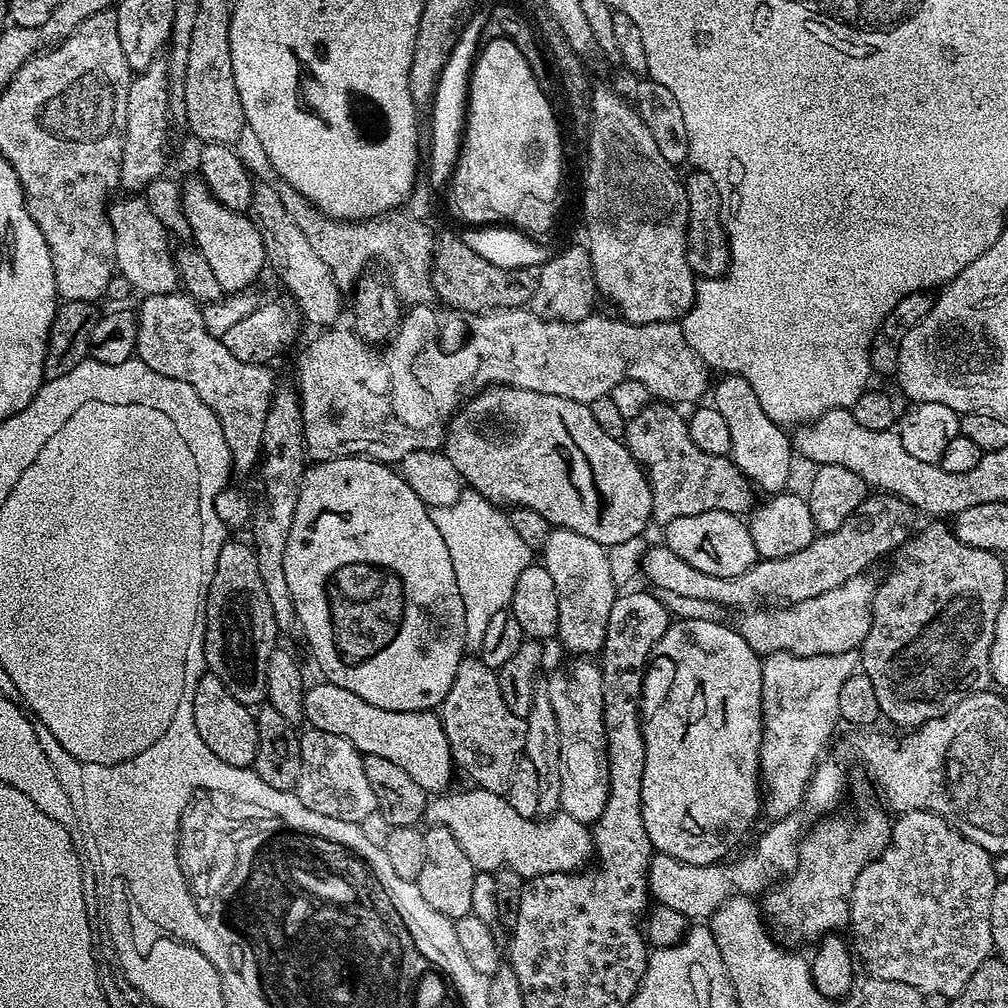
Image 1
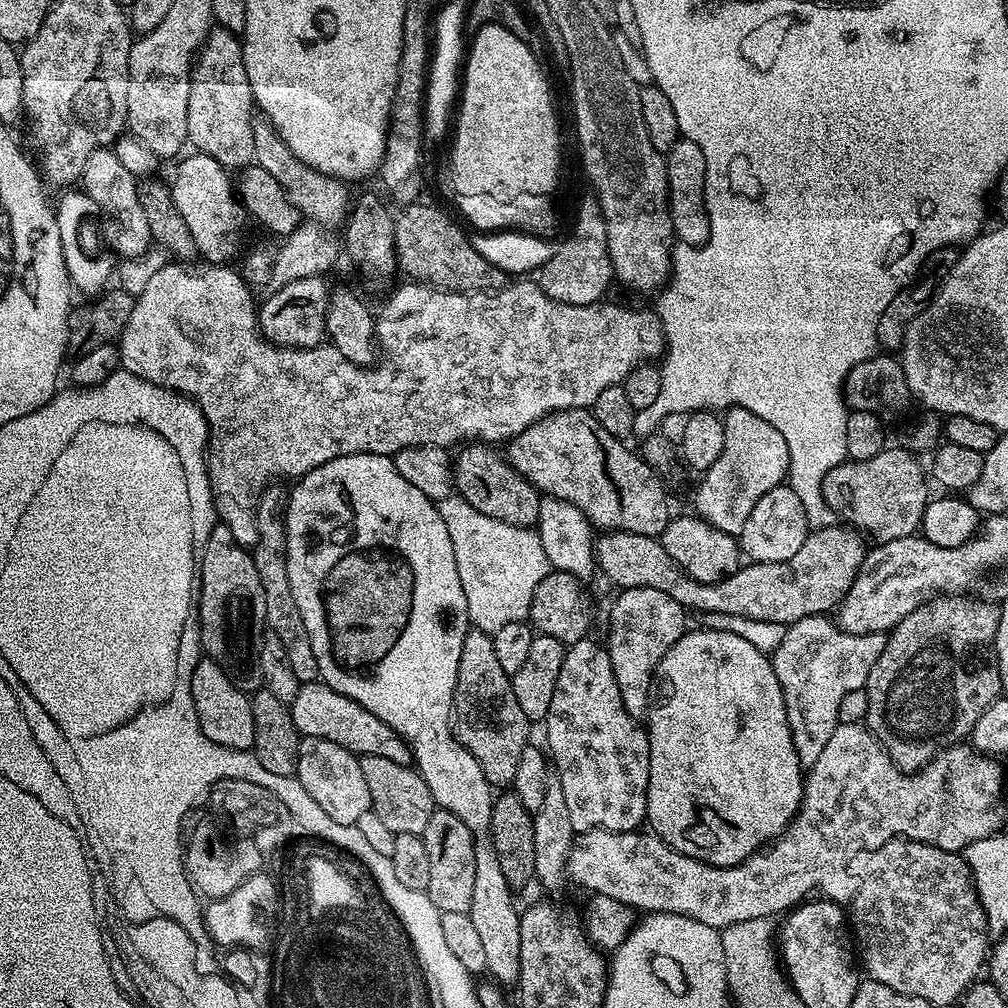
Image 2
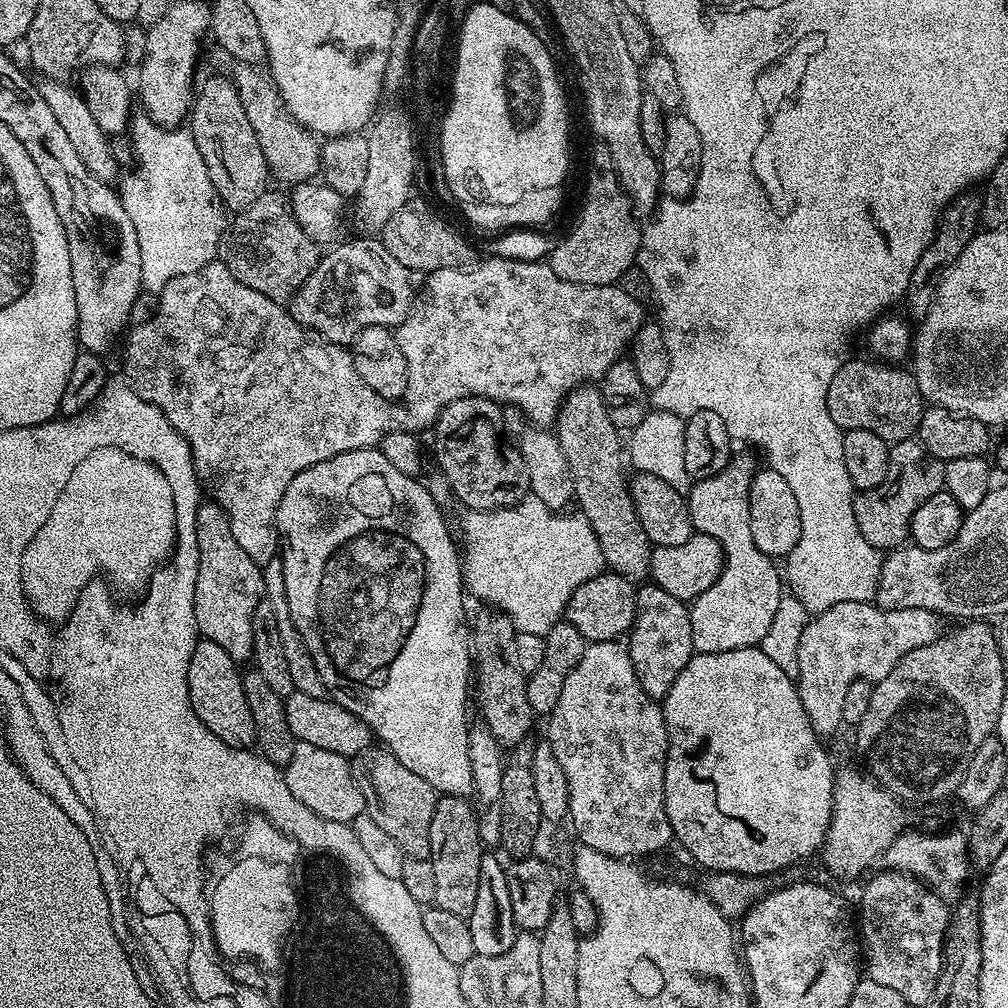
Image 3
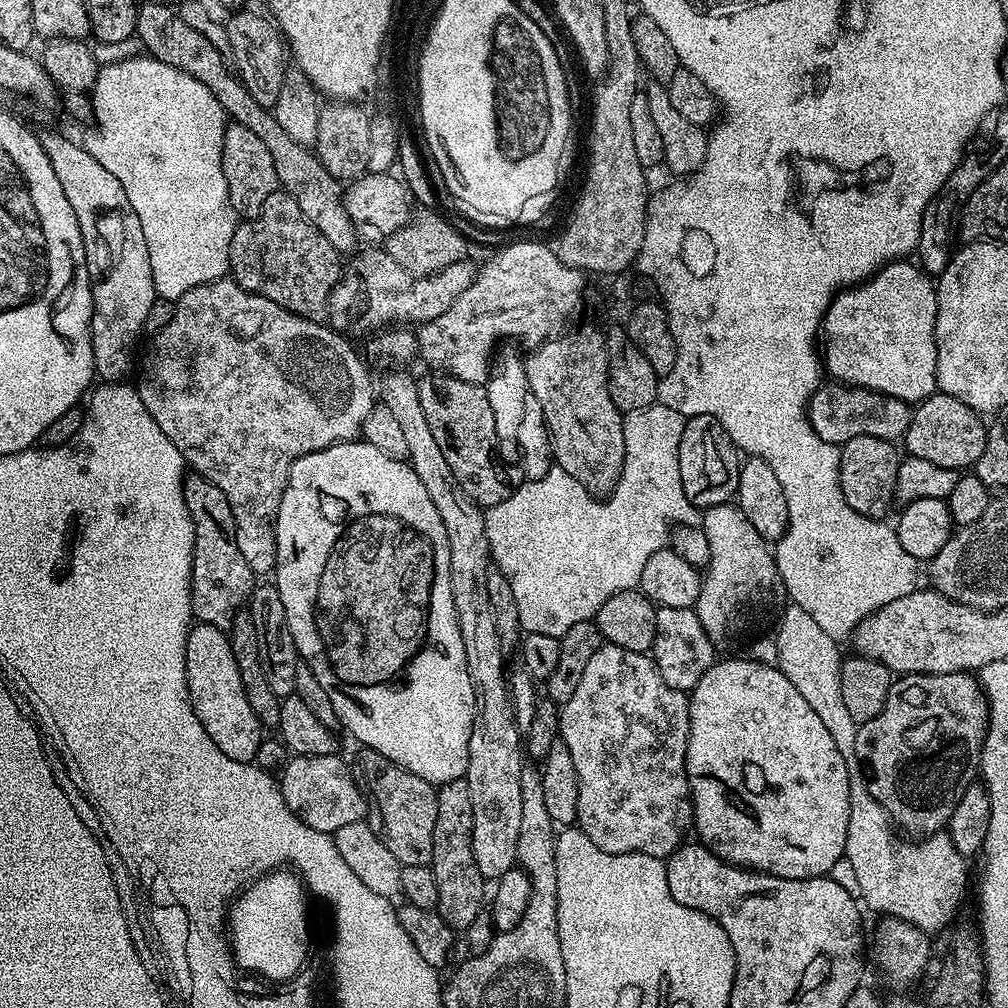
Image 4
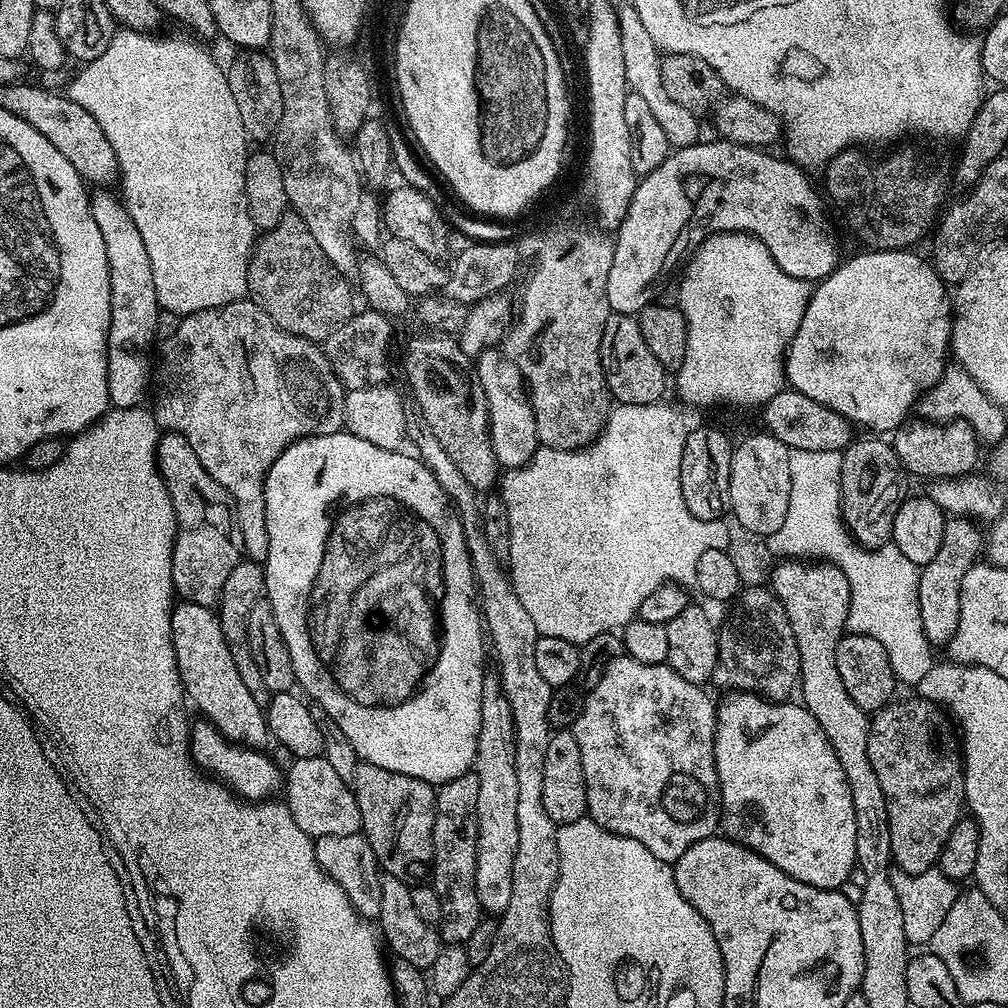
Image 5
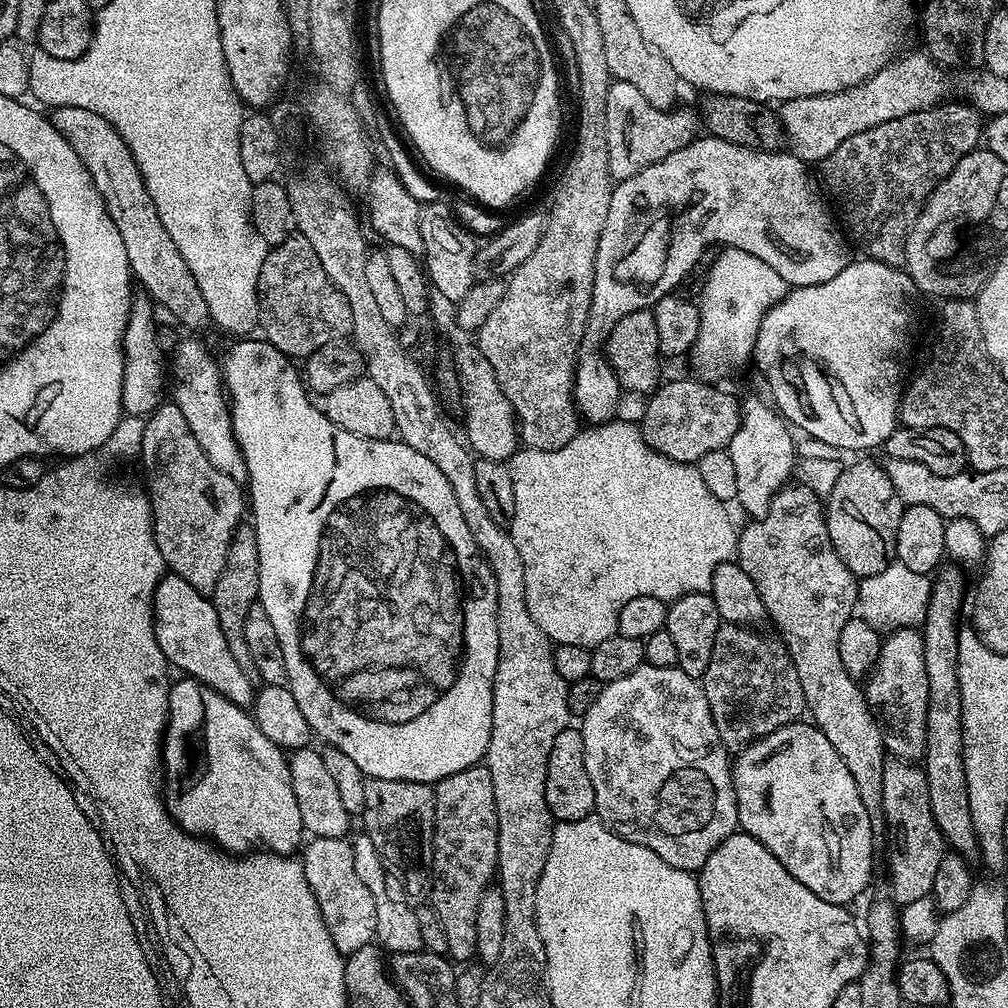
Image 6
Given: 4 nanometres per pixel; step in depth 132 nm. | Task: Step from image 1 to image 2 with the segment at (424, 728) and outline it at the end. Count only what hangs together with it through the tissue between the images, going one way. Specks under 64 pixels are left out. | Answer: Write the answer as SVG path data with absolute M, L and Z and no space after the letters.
M317 682L314 684L301 684L294 702L290 705L294 726L301 737L313 736L326 738L326 742L338 742L346 750L355 752L357 756L377 756L390 758L390 762L411 765L414 757L412 748L399 734L390 730L382 718L374 718L370 710L358 706L346 694L338 694L329 684Z

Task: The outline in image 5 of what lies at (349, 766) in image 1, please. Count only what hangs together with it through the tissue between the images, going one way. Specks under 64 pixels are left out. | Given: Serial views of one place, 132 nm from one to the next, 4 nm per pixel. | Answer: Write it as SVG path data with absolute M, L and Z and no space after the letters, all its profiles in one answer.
M323 755L296 758L291 762L293 764L286 768L286 783L282 790L288 794L286 803L294 822L298 822L298 830L313 838L359 833L362 814L358 810L356 793L353 792L351 783L343 781Z

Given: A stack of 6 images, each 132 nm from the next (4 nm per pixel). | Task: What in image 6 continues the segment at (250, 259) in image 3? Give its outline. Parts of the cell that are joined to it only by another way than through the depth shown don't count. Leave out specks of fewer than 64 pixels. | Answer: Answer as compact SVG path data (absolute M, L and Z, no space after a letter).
M299 234L287 236L278 245L269 247L258 274L256 287L260 303L258 328L263 339L289 358L307 358L322 346L343 341L351 333L350 302L326 278L314 246Z

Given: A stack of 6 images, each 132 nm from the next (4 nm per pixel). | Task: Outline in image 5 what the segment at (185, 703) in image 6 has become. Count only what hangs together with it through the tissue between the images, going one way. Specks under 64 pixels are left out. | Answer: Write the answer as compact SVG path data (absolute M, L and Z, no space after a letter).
M200 718L197 721L197 724L195 721L190 728L190 747L198 768L219 780L221 784L227 784L237 796L249 802L275 797L281 791L282 768L267 756L267 751L234 744L207 720Z

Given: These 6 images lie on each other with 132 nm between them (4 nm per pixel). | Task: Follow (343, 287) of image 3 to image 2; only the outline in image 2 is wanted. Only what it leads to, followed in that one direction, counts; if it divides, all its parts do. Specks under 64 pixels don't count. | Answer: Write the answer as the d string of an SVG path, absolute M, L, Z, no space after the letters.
M324 276L298 278L286 286L275 289L265 304L258 308L260 333L271 342L282 348L319 348L326 340L328 327L328 302L330 287Z

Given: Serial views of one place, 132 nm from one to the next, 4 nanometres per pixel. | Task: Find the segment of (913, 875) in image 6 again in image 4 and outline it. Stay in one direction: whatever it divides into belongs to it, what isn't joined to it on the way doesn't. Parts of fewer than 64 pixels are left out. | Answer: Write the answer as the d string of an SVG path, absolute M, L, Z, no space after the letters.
M922 672L893 679L886 706L870 722L859 725L855 749L868 782L870 794L891 816L901 833L923 838L939 833L947 825L958 798L977 779L980 751L988 733L988 699L979 679L967 672Z

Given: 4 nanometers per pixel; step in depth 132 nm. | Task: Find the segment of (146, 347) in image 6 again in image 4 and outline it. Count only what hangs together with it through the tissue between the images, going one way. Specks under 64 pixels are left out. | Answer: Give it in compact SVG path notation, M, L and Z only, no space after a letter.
M41 131L39 138L42 150L46 150L46 158L50 158L50 166L54 166L58 183L62 185L62 194L66 194L66 202L70 202L70 210L74 210L74 218L78 218L78 226L82 230L86 270L90 274L92 287L92 349L96 376L103 383L119 384L127 381L131 372L133 375L132 359L136 356L140 335L146 332L151 306L157 298L146 234L142 234L142 222L138 222L138 214L134 214L130 198L126 198L126 190L122 190L122 182L118 182L110 170L105 170L84 149L83 143L71 144L66 137L56 132Z

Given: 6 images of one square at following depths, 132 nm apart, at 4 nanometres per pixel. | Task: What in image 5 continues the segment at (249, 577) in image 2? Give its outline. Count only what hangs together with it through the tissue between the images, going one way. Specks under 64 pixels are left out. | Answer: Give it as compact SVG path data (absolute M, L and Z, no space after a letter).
M165 431L156 447L156 464L160 467L160 477L168 483L168 493L176 515L176 541L172 547L172 586L175 595L181 601L189 600L198 606L215 609L220 601L226 578L230 578L230 570L238 566L244 556L242 530L238 530L238 514L234 498L230 498L227 490L198 462L198 454L194 454L194 446L186 442L177 432Z

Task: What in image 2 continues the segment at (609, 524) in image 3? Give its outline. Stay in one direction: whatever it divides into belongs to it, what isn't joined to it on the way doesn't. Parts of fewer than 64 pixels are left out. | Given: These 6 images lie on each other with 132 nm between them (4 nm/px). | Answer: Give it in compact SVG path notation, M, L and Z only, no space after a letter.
M833 526L831 528L818 528L809 531L806 542L786 562L755 562L745 563L730 578L722 582L698 582L690 578L675 562L666 554L659 539L654 536L642 534L630 534L629 532L609 532L597 535L594 540L596 550L596 567L612 584L617 584L617 589L625 588L649 588L650 590L662 590L674 598L684 609L696 611L696 614L713 612L714 614L741 615L742 618L761 619L764 622L776 622L785 626L798 622L802 618L822 616L839 609L844 596L850 590L854 578L860 572L860 567L866 555L864 548L865 537L857 529L851 526Z

